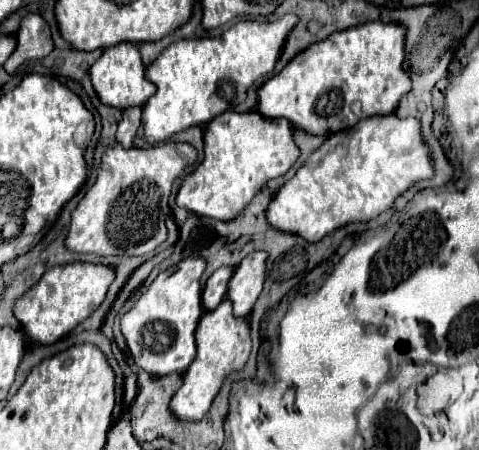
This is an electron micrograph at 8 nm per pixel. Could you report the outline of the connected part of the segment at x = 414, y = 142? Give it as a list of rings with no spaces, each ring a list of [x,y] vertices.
[[[371,116],[361,120],[349,130],[329,134],[325,144],[317,148],[307,162],[295,172],[295,176],[281,186],[273,202],[267,208],[267,220],[273,228],[281,232],[291,232],[307,242],[319,242],[333,230],[351,224],[351,222],[369,222],[381,212],[391,208],[397,196],[409,190],[415,182],[431,178],[431,150],[423,142],[419,120],[417,118],[399,118],[389,116]]]

